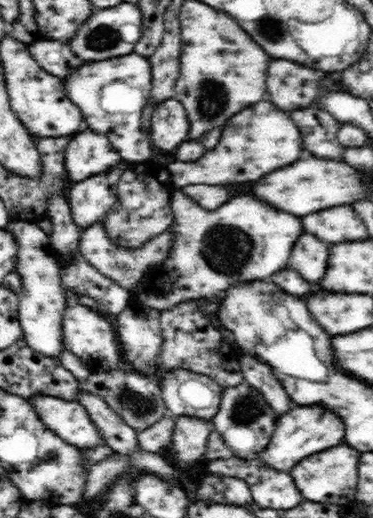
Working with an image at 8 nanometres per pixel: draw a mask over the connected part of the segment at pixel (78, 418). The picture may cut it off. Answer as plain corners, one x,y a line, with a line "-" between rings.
43,395
28,399
36,406
49,430
66,442
89,450
107,446
108,440
103,438
103,433
99,432
89,412
79,402

